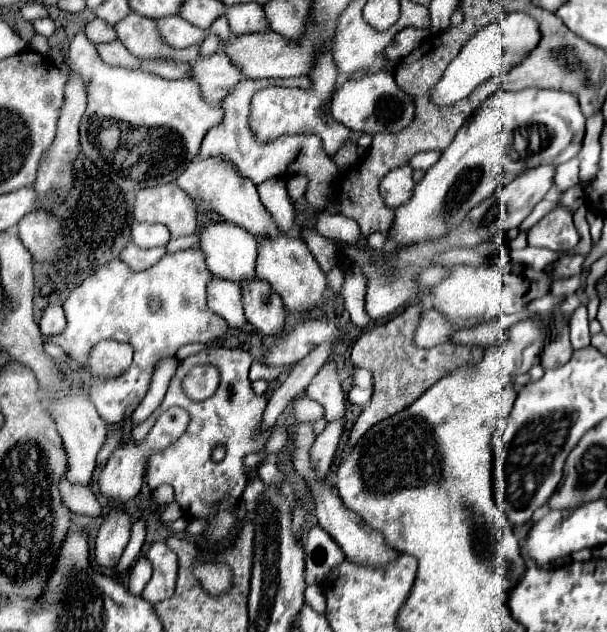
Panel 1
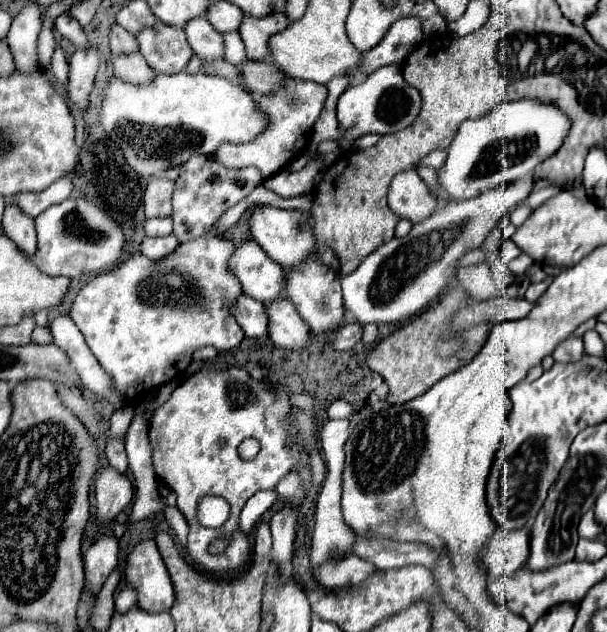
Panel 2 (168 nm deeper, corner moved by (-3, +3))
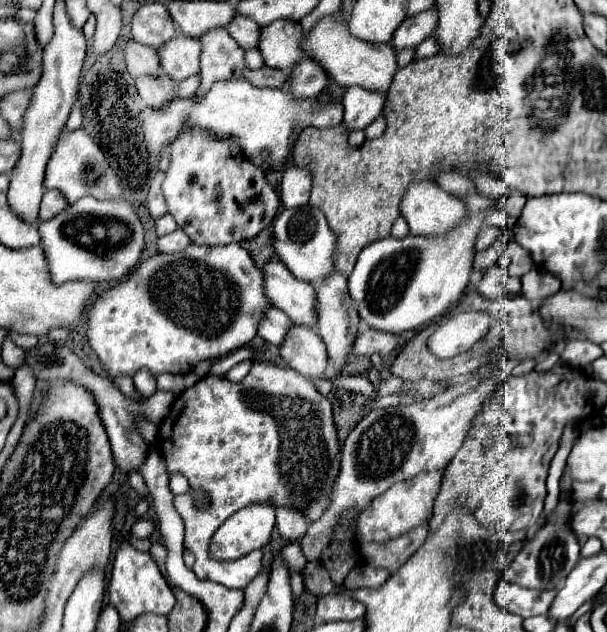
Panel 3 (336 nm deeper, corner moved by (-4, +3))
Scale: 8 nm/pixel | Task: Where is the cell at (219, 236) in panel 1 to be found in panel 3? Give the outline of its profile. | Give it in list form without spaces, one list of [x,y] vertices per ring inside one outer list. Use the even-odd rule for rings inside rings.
[[[269,261],[261,269],[263,293],[269,303],[281,309],[293,323],[315,325],[315,287],[299,281],[281,261]]]

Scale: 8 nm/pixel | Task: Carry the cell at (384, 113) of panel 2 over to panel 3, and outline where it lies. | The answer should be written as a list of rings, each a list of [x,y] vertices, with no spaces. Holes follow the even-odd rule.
[[[349,87],[341,99],[345,129],[367,129],[379,115],[385,113],[385,95],[363,87]]]

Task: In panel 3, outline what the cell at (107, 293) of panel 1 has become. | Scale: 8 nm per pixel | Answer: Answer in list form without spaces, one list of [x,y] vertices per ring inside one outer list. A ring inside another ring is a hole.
[[[191,243],[181,253],[159,253],[141,261],[129,277],[103,291],[87,311],[87,339],[111,377],[133,377],[143,367],[155,377],[161,373],[185,375],[191,373],[199,361],[225,357],[249,343],[257,335],[259,319],[267,307],[271,307],[271,303],[263,295],[261,271],[241,245],[211,247]]]

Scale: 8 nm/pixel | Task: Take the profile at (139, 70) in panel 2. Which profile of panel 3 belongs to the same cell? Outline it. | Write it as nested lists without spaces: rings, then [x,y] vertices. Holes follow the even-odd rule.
[[[165,73],[137,77],[135,87],[149,107],[161,107],[161,103],[165,103],[173,95],[173,81]]]

